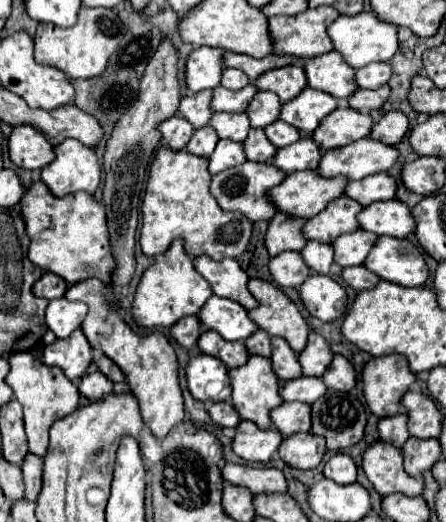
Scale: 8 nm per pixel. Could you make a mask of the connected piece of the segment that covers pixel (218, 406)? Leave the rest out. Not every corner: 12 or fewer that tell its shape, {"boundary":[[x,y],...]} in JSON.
{"boundary":[[216,402],[208,406],[210,418],[218,426],[236,428],[240,418],[232,404]]}

